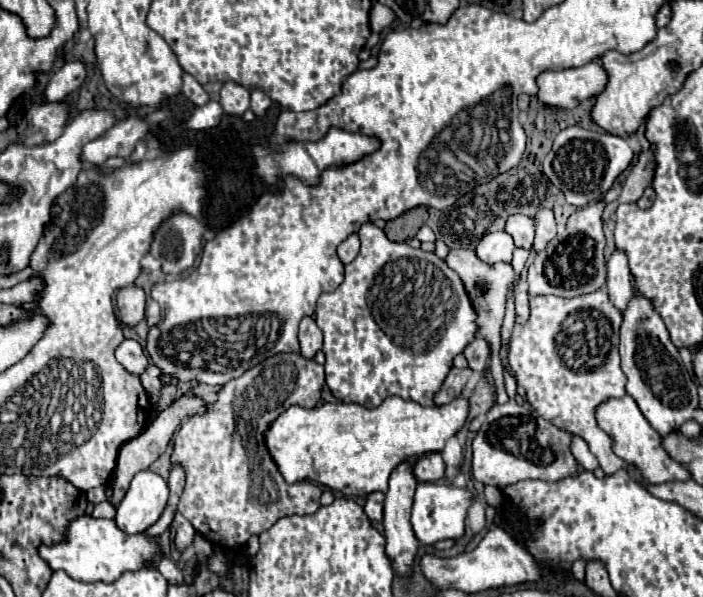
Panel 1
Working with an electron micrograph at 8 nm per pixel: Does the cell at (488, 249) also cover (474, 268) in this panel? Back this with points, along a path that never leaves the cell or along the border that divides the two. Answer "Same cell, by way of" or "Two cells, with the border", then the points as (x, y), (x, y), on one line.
Two cells, with the border (475, 251), (477, 253), (477, 258), (485, 262), (485, 264), (496, 264), (497, 262), (511, 263)

